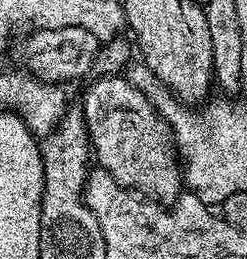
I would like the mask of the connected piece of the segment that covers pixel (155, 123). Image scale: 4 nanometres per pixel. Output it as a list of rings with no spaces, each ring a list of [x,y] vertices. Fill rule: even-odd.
[[[120,74],[97,77],[85,91],[83,114],[85,126],[89,128],[92,154],[96,162],[97,159],[101,162],[98,163],[100,170],[111,173],[119,185],[158,203],[172,204],[182,194],[183,167],[171,150],[175,143],[172,130],[157,108],[129,83],[128,78]]]

